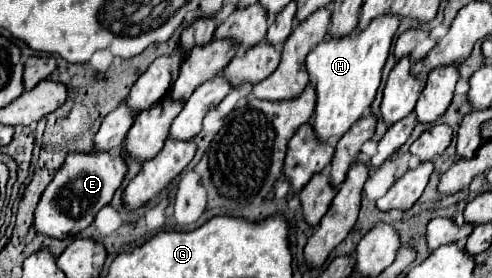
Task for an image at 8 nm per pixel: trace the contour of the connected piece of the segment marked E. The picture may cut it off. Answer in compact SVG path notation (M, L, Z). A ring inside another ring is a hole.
M103 152L67 156L65 164L61 166L53 182L45 188L35 208L35 220L33 220L35 232L57 240L63 240L67 236L77 236L93 222L95 214L111 202L115 190L123 182L125 172L127 172L127 166L121 156L111 158L109 154L103 154Z

